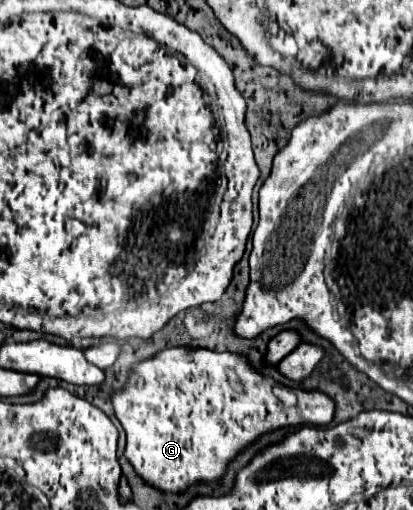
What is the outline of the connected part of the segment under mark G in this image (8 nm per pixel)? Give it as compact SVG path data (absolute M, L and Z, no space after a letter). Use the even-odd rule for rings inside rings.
M169 348L149 360L137 362L125 388L113 394L113 406L115 416L127 432L127 460L145 482L167 492L181 492L199 480L217 480L219 476L223 476L227 462L233 460L237 452L241 452L245 446L249 446L255 438L259 438L265 432L297 424L325 426L333 420L335 412L333 400L321 392L281 388L269 376L255 372L245 360L245 356L231 352L213 352L205 348ZM227 368L235 370L241 390L235 390L229 384ZM283 390L293 392L295 400L291 402L279 398Z

